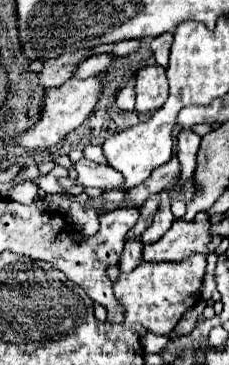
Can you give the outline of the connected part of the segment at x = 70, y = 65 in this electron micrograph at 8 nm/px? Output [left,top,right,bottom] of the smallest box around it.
[39,49,93,87]

